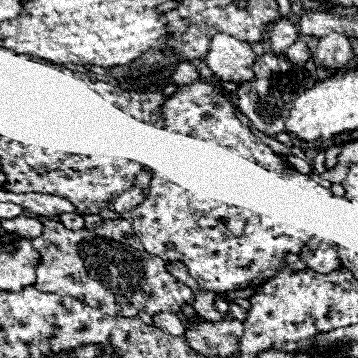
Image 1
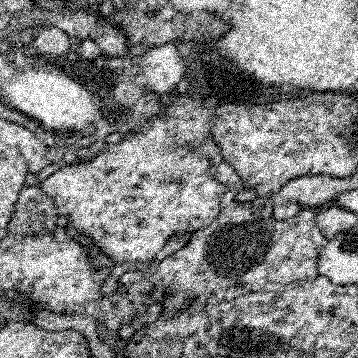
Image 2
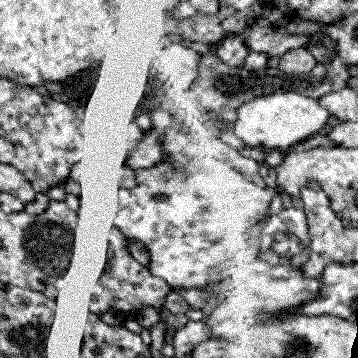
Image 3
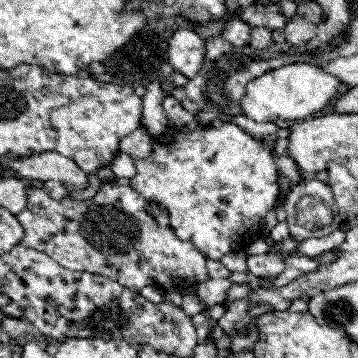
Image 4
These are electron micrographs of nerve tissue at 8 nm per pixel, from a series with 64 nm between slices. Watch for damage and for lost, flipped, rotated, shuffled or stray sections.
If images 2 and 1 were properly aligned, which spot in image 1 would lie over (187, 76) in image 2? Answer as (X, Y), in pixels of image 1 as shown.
(198, 64)

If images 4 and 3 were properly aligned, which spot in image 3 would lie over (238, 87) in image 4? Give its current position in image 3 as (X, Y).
(223, 109)

